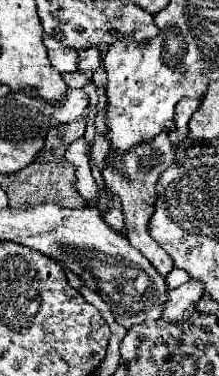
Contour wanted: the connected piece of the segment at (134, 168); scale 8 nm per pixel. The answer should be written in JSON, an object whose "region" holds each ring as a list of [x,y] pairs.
{"region":[[[161,132],[159,136],[155,136],[155,140],[151,144],[147,144],[147,148],[135,148],[135,152],[131,152],[131,156],[123,156],[123,168],[127,168],[127,174],[131,176],[131,180],[123,180],[123,176],[115,176],[115,172],[111,172],[111,168],[103,170],[107,188],[117,194],[121,198],[123,204],[123,216],[125,216],[125,228],[127,228],[127,240],[133,248],[137,248],[153,266],[155,270],[165,278],[171,270],[173,270],[173,258],[147,234],[147,224],[149,218],[153,216],[153,206],[155,206],[155,182],[159,178],[159,174],[169,168],[175,162],[175,150],[171,140],[167,138],[167,132]]]}

